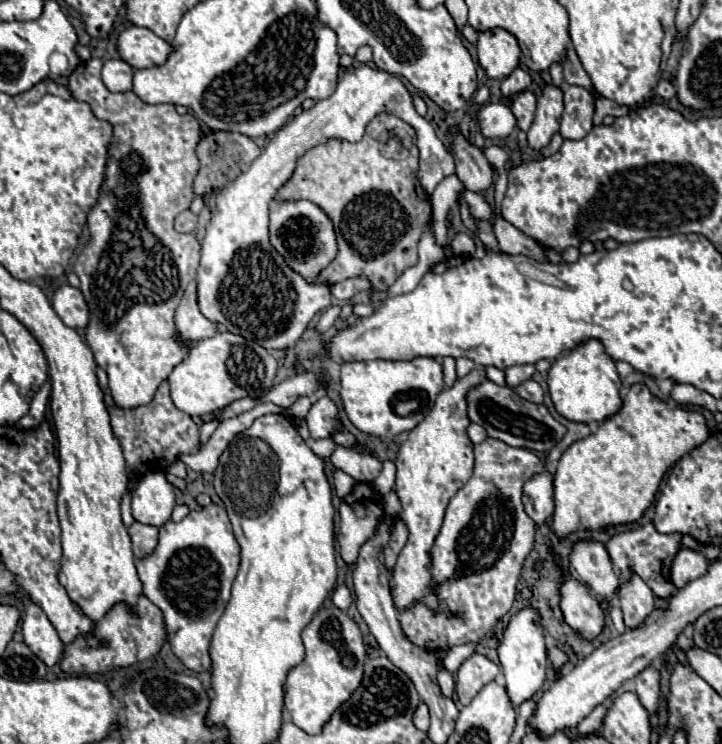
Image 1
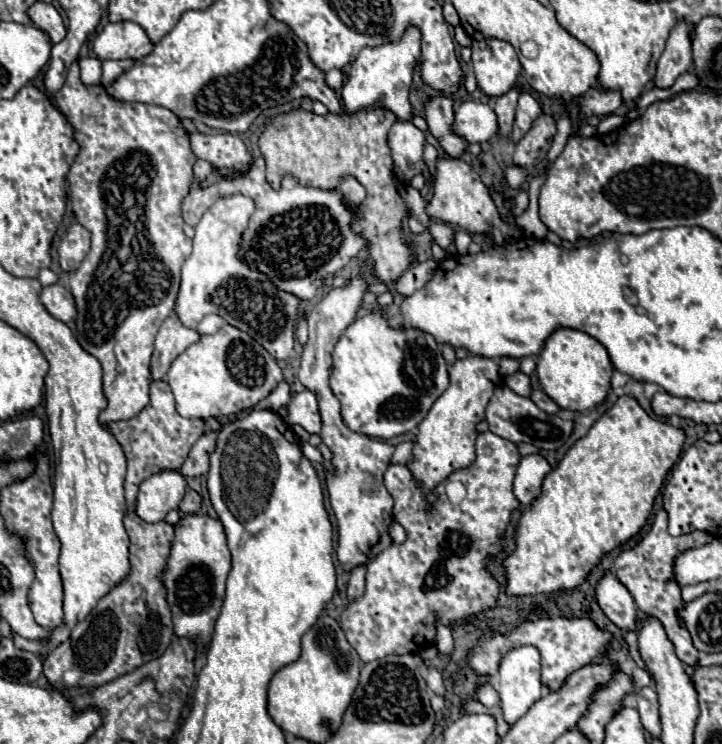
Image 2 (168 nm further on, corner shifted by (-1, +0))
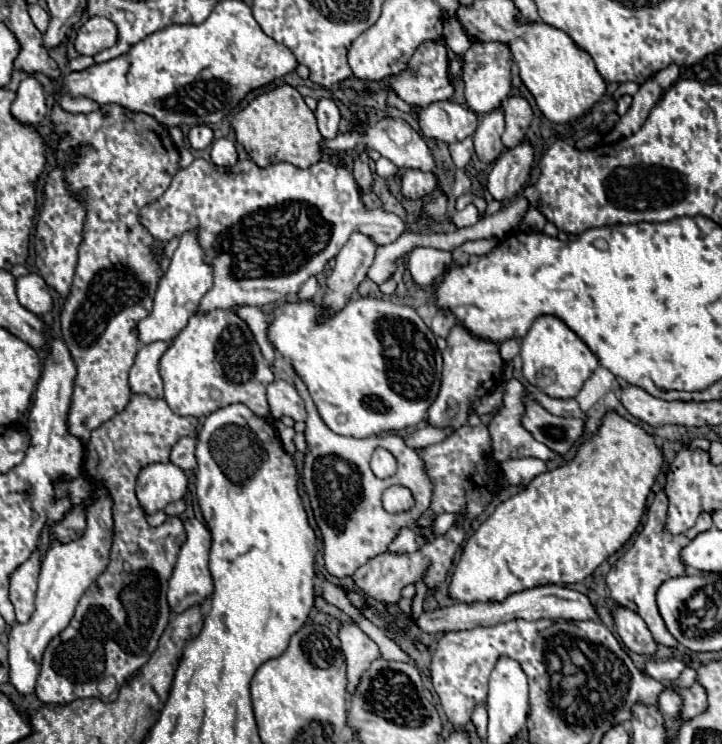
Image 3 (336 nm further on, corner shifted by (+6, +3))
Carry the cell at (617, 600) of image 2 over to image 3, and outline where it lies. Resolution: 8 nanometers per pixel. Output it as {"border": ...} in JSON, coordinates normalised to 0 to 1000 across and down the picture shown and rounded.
{"border":[[[849,815],[849,831],[857,855],[871,874],[882,879],[899,879],[899,882],[910,876],[910,863],[904,860],[893,836],[882,831],[882,825],[877,825],[874,820],[860,820],[860,815]]]}

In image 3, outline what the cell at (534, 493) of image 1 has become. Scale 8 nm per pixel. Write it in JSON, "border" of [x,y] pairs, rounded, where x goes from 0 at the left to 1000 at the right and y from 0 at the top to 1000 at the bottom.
{"border":[[[713,616],[705,621],[697,621],[697,632],[708,653],[727,656],[741,640],[758,634],[758,624],[744,616]]]}

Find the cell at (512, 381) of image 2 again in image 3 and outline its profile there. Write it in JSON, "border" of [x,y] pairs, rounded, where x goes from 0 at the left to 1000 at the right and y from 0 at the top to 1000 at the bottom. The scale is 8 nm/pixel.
{"border":[[[702,511],[699,516],[699,535],[697,535],[697,546],[691,554],[686,554],[675,570],[677,586],[680,586],[680,602],[683,602],[683,616],[688,621],[699,621],[708,616],[727,616],[727,613],[738,613],[747,618],[769,618],[771,610],[766,605],[760,605],[755,597],[744,594],[733,578],[724,575],[722,562],[727,556],[727,546],[722,540],[722,524],[727,524],[727,519],[719,511]]]}

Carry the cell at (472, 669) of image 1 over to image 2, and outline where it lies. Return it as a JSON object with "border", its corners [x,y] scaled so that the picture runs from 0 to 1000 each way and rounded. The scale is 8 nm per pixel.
{"border":[[[673,915],[673,918],[668,918],[668,921],[662,921],[659,923],[659,940],[670,948],[670,950],[684,950],[693,940],[690,940],[690,929]]]}

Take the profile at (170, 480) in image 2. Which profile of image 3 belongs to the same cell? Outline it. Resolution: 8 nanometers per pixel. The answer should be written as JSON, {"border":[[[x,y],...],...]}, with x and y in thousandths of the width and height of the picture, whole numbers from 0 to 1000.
{"border":[[[206,624],[190,640],[190,669],[204,691],[226,685],[259,661],[259,640],[242,624]]]}

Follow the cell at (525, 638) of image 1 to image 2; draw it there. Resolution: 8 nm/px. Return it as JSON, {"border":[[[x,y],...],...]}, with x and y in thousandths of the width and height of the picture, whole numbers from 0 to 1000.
{"border":[[[737,867],[706,872],[693,888],[690,931],[698,966],[715,972],[751,937],[748,875]]]}

